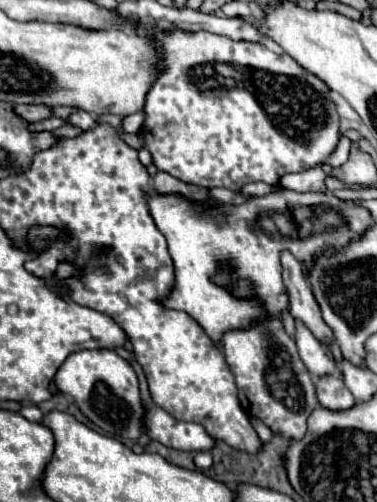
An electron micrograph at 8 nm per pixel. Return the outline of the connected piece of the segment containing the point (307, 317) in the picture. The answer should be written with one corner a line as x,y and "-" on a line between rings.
282,251
280,261
282,261
282,279
284,279
286,291
290,295
292,317
302,319
304,325
314,333
314,337
328,345
330,341
334,341
334,337
332,337
330,327
322,321
320,307
318,307
318,303
310,291
310,285
304,277
302,263
290,251

